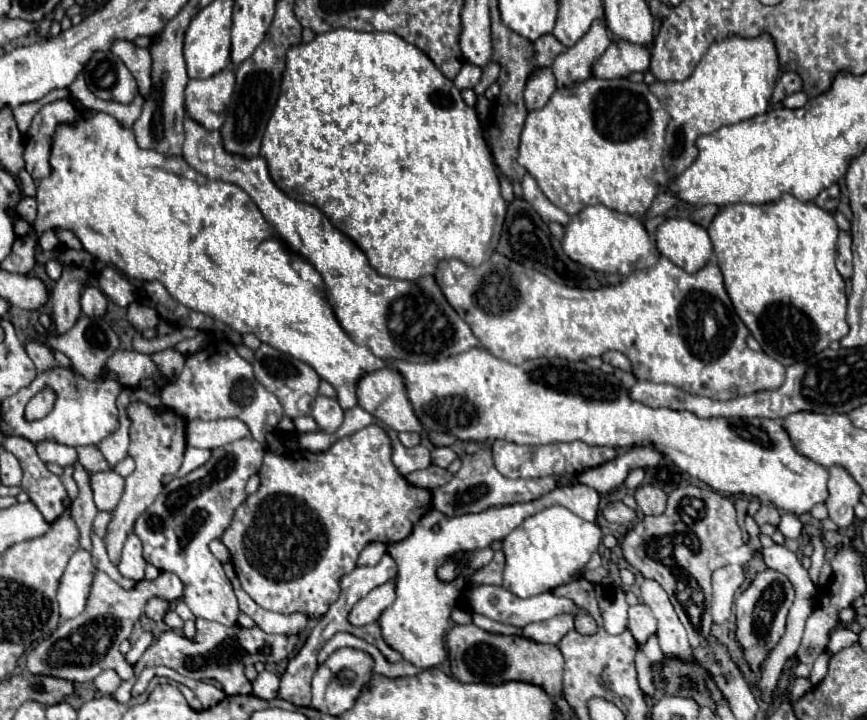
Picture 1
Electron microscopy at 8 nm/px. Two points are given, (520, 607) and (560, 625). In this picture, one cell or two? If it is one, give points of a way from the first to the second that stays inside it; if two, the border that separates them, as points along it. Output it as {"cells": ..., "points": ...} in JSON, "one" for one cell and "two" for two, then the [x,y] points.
{"cells":"two","points":[[522,629],[525,626],[527,626],[527,624],[550,620],[551,618],[554,618],[555,616],[564,613],[571,613],[575,617],[574,629]]}

